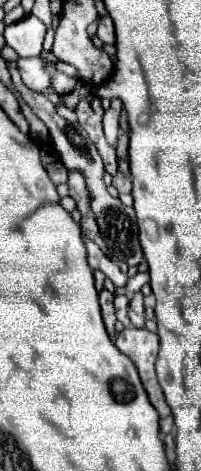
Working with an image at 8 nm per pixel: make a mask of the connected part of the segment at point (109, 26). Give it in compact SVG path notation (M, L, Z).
M103 16L99 20L99 28L97 28L97 36L105 42L115 42L115 30L113 30L113 20L109 16Z

